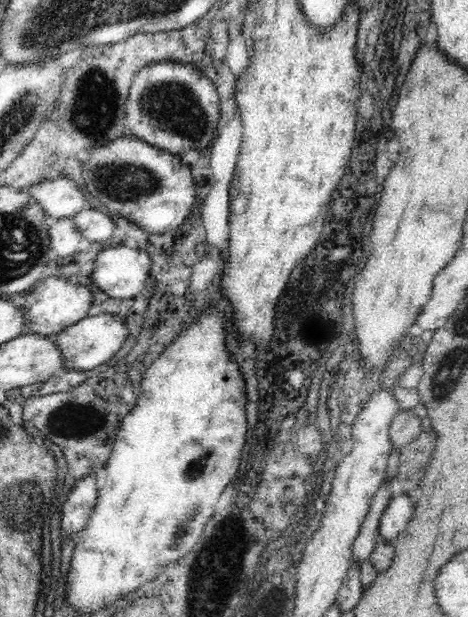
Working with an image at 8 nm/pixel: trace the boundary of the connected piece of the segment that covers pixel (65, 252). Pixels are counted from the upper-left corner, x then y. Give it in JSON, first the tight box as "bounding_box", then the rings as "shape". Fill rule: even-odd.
{"bounding_box":[48,217,83,258],"shape":[[[73,217],[51,221],[48,234],[51,250],[54,252],[53,257],[58,254],[58,257],[62,256],[62,258],[78,252],[78,244],[83,237],[76,229],[76,221]]]}

